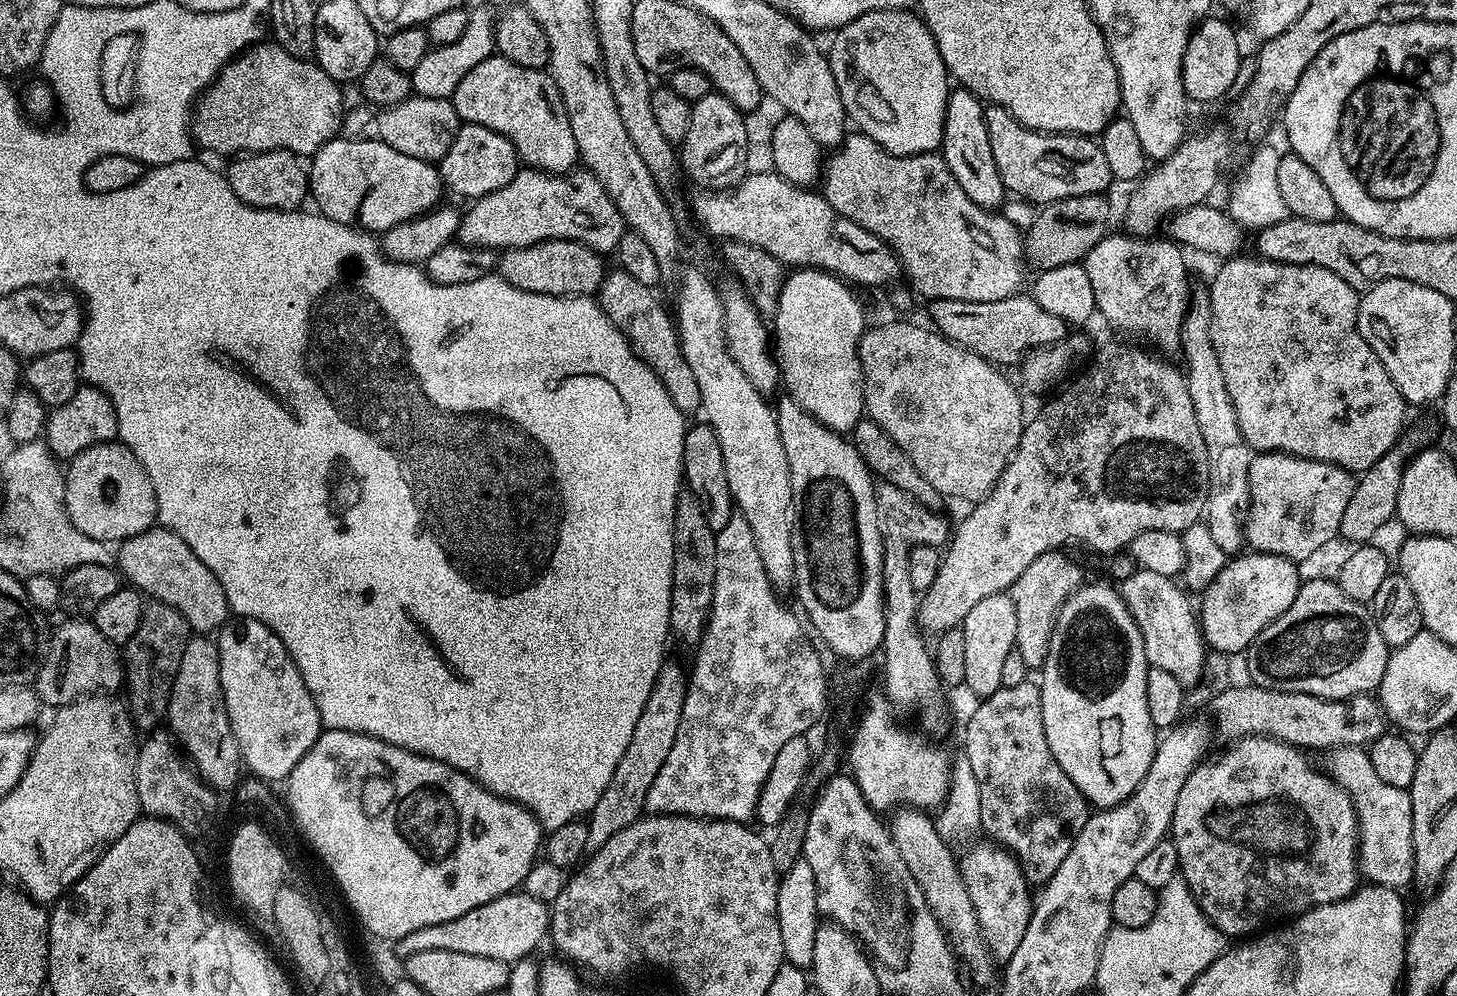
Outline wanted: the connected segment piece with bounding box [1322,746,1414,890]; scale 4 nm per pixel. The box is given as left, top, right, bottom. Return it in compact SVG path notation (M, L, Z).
M1342 746L1327 749L1323 771L1334 783L1348 792L1360 827L1358 867L1361 877L1373 884L1404 890L1413 883L1414 872L1414 810L1412 793L1407 788L1389 786L1374 770L1363 747Z

